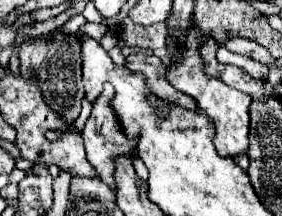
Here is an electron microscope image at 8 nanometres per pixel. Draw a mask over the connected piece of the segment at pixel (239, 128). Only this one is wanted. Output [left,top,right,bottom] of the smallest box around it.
[168,28,252,158]

